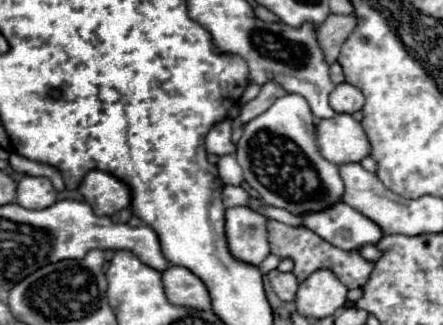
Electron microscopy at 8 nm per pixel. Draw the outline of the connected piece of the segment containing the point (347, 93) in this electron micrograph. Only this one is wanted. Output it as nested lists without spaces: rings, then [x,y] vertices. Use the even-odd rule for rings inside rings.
[[[340,83],[330,93],[330,107],[336,113],[354,113],[354,111],[360,111],[362,105],[364,105],[362,91],[350,83]]]

